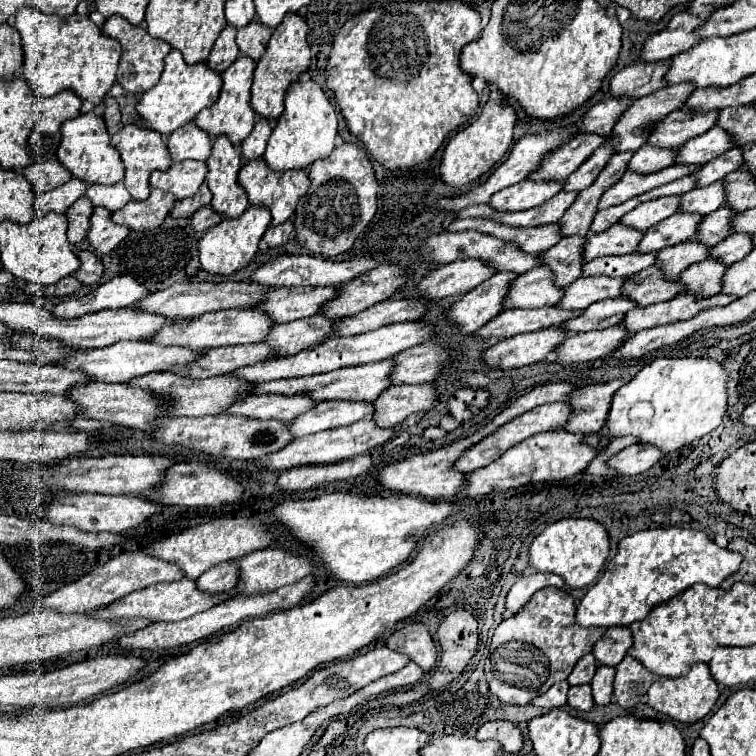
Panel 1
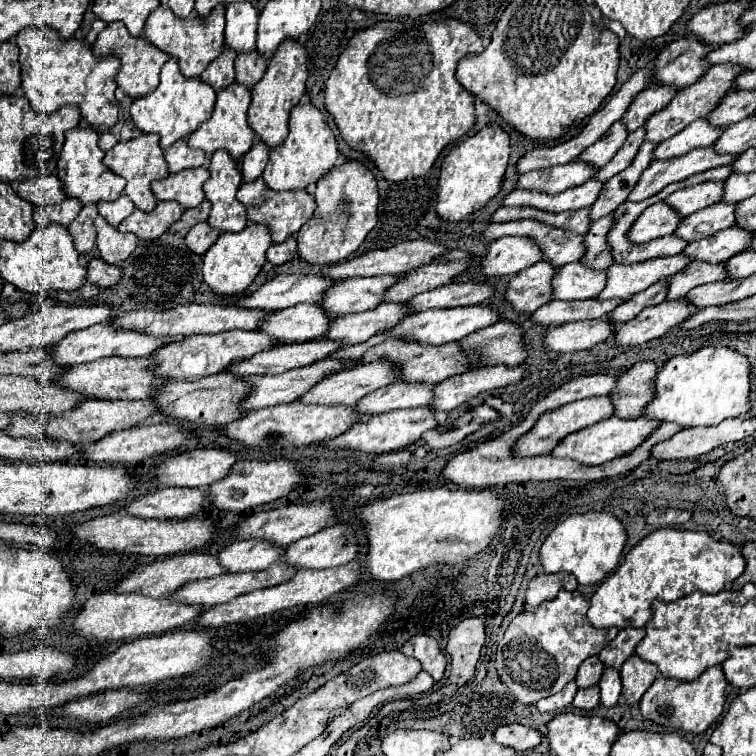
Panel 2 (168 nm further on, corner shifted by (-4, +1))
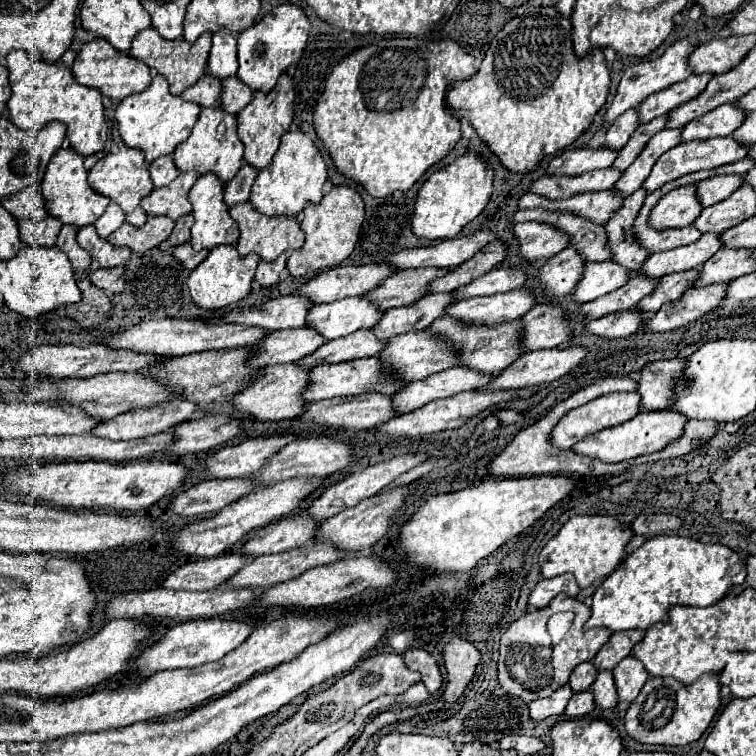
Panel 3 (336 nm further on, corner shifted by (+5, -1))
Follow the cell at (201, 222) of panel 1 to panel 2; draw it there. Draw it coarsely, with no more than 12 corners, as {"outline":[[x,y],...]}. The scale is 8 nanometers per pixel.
{"outline":[[204,221],[188,231],[186,245],[204,255],[220,231]]}

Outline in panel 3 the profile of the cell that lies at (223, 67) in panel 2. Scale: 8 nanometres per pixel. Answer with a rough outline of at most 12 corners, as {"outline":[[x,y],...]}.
{"outline":[[203,75],[181,93],[199,107],[221,105],[221,81]]}

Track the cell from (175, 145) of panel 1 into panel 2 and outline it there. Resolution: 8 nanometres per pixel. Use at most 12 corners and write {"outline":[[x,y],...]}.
{"outline":[[178,141],[164,157],[170,173],[202,167],[206,153]]}

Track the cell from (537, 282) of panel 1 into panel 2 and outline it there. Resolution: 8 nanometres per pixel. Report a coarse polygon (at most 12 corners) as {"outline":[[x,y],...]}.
{"outline":[[582,263],[558,267],[552,299],[594,299],[606,273]]}

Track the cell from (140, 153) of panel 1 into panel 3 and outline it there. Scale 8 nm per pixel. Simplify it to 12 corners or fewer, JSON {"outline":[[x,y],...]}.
{"outline":[[137,149],[103,155],[89,171],[93,191],[143,227],[141,199],[153,183]]}

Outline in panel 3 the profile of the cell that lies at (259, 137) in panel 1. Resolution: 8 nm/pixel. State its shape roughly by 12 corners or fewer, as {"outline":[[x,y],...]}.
{"outline":[[243,165],[225,185],[227,207],[245,203],[257,169]]}

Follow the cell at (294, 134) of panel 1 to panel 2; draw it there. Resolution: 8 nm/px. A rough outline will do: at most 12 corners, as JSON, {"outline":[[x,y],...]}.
{"outline":[[290,113],[290,135],[262,173],[274,191],[312,189],[338,159],[326,115]]}

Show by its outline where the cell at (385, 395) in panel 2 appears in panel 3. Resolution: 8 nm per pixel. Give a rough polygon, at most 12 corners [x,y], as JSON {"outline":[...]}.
{"outline":[[453,367],[391,395],[399,413],[485,387],[495,375]]}

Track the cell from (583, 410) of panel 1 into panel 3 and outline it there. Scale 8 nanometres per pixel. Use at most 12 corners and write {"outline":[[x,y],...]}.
{"outline":[[687,359],[657,361],[639,377],[643,411],[671,409]]}

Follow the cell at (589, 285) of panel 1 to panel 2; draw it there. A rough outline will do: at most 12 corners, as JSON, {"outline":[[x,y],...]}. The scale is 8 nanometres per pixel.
{"outline":[[684,255],[610,265],[598,299],[630,299],[690,263]]}

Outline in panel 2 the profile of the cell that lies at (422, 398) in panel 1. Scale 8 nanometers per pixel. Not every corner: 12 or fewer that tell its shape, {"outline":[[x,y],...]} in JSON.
{"outline":[[482,367],[436,383],[430,409],[452,411],[520,381],[524,367]]}

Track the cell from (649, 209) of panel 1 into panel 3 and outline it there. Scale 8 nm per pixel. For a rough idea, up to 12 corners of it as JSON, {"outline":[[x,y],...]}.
{"outline":[[717,175],[699,181],[697,195],[709,207],[727,199],[743,175]]}

